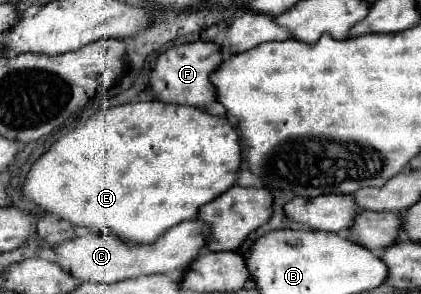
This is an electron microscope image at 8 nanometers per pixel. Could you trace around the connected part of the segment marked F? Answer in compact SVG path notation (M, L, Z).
M193 42L173 46L157 58L157 64L149 76L149 88L155 100L171 104L191 104L191 106L209 106L217 100L217 92L211 84L211 74L219 70L223 62L221 46L215 42Z

